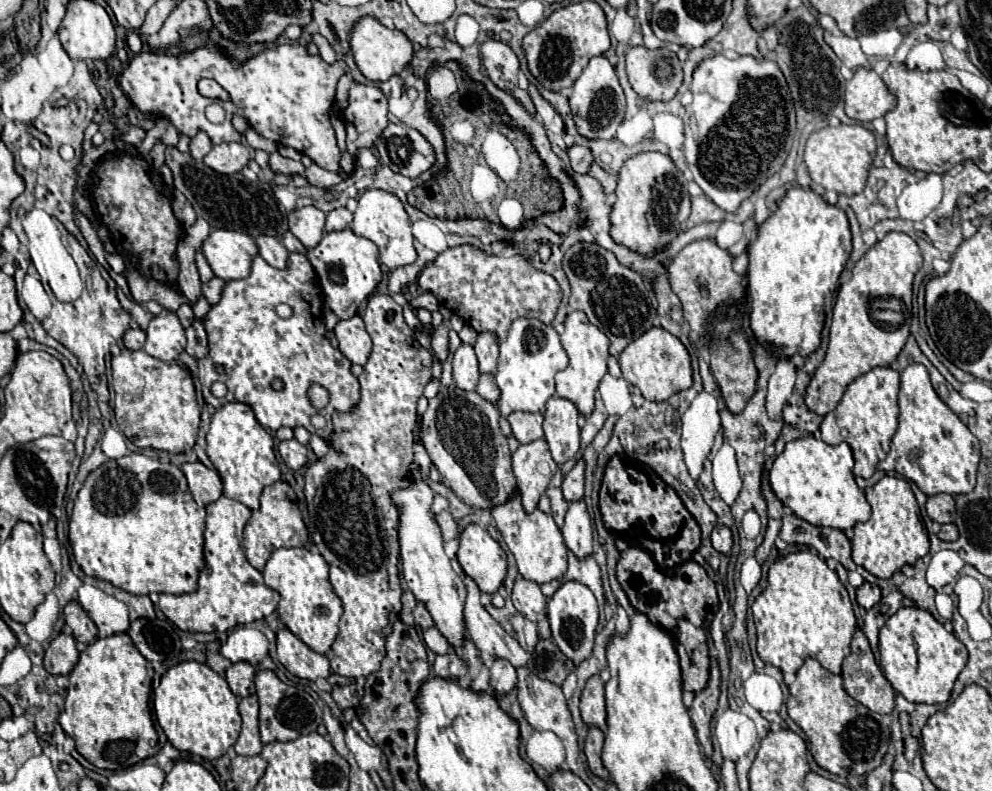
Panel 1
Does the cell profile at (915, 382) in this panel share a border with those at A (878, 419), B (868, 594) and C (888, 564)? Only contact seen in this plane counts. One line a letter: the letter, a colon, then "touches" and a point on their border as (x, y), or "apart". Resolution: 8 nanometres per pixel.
A: touches (896, 423)
B: apart
C: touches (898, 475)

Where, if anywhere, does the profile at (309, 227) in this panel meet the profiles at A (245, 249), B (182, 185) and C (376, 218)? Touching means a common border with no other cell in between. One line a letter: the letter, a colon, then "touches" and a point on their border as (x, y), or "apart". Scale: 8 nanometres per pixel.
A: apart
B: touches (293, 234)
C: apart

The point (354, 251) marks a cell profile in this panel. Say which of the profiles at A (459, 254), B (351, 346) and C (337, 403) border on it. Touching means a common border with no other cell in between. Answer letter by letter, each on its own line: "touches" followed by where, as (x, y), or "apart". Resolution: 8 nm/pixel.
A: apart
B: touches (349, 318)
C: touches (317, 277)

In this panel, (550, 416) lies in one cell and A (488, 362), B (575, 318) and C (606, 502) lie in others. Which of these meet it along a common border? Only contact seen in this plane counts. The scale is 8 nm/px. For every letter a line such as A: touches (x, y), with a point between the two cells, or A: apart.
A: apart
B: touches (571, 402)
C: apart

